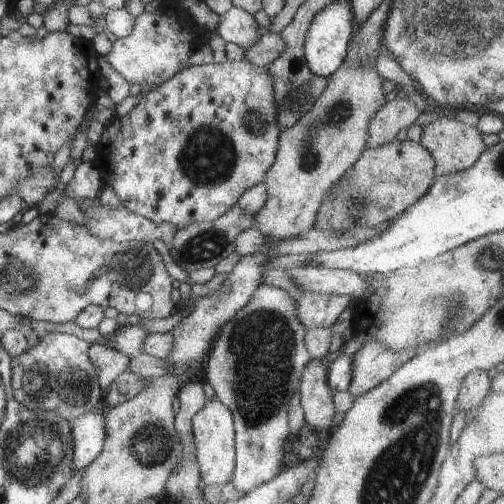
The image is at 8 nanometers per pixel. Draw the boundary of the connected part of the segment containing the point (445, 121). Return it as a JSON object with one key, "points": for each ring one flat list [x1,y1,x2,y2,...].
{"points":[[444,116,424,127,420,144,434,157,436,178,461,173,470,168,486,150,482,135,476,126,462,124,456,119]]}

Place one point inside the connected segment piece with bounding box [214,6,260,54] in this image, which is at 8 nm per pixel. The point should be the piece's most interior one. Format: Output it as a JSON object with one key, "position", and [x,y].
{"position":[238,26]}

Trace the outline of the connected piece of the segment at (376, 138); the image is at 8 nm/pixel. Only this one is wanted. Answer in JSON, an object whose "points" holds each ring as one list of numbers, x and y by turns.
{"points":[[396,97,384,103,380,110,370,119,367,126,367,143,365,148,378,148,396,140,398,132,409,128,420,116,419,110,407,98]]}

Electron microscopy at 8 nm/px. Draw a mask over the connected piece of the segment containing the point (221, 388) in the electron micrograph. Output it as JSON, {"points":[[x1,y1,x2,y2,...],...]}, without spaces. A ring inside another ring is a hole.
{"points":[[260,285,254,291,250,300,242,308,239,308,238,312,234,314,234,316,220,329,220,332,214,339,214,344,212,344,208,354,206,354,208,356,208,360,206,360,206,372,204,372,206,382,209,382,210,386,214,389,214,392,216,392,217,400,223,405,226,405,233,414,233,421,235,424,235,469,233,472,232,484,234,485,234,488,239,490,243,495,254,490,263,482,268,482,271,478,274,478,276,473,279,473,280,469,284,468,281,458,283,453,286,452,286,442,288,442,290,436,288,420,289,402,291,401,294,391,299,388,303,370,312,360,306,346,304,345,304,335,306,332,307,328,299,319,296,298,290,297,289,292,282,288,273,287,272,285]]}

